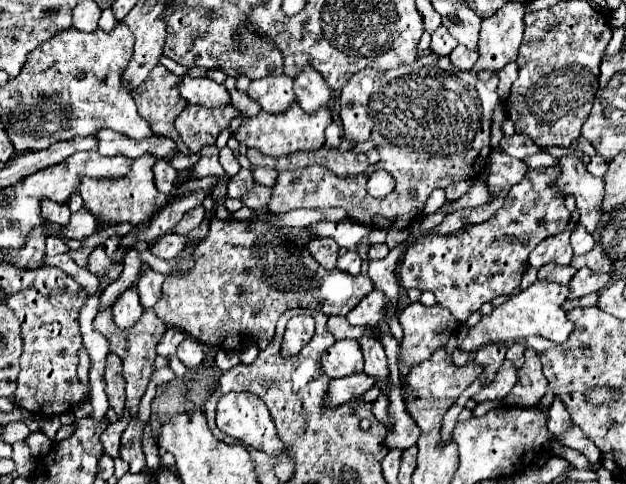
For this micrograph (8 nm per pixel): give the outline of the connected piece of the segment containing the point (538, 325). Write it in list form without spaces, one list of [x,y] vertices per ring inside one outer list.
[[[538,279],[522,293],[512,295],[508,303],[496,307],[490,315],[482,317],[480,323],[468,331],[468,337],[460,343],[460,349],[474,353],[488,343],[512,343],[512,341],[522,341],[524,337],[530,335],[540,335],[554,343],[562,343],[568,339],[568,335],[574,329],[572,321],[566,317],[566,311],[562,309],[562,303],[568,299],[568,295],[570,295],[568,285],[558,285]]]

